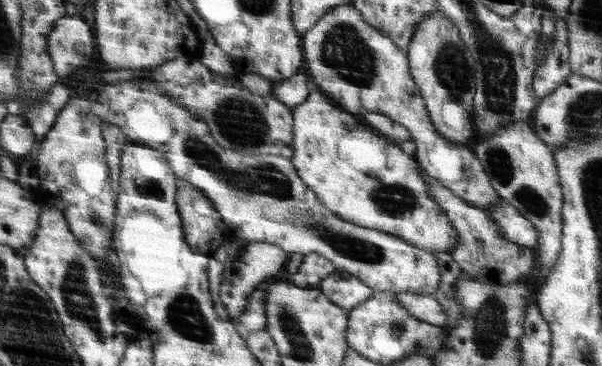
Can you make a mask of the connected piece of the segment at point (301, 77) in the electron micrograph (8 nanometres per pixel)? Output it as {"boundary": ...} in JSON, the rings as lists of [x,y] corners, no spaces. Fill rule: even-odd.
{"boundary":[[[303,66],[293,78],[275,82],[273,97],[293,108],[308,99],[312,89],[315,89],[315,86],[309,76],[308,68]]]}

